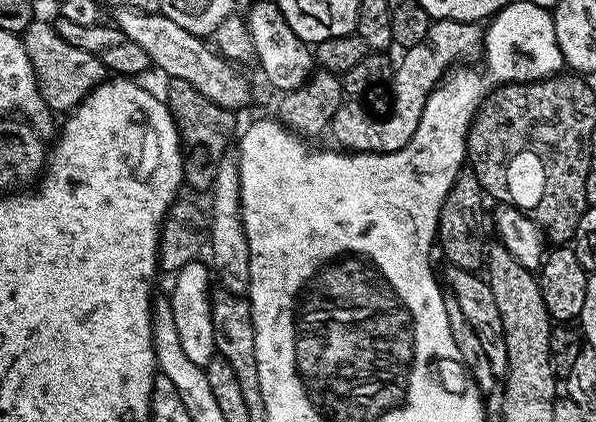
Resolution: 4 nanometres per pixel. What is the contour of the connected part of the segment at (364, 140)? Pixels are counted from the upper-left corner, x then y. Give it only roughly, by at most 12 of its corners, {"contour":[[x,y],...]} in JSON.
{"contour":[[430,22],[391,80],[393,108],[365,123],[345,101],[328,138],[349,153],[398,151],[425,98],[458,61],[482,50],[480,22]]}

